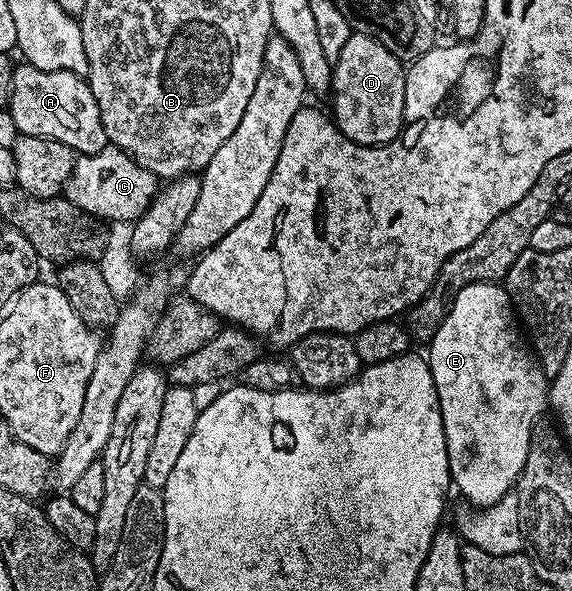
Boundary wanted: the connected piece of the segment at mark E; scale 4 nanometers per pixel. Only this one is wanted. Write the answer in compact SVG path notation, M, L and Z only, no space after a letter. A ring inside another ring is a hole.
M473 282L464 288L460 288L460 292L454 297L454 301L450 303L450 311L444 316L440 328L436 328L436 332L430 337L428 349L430 349L430 354L428 353L430 371L432 372L432 380L436 384L438 407L444 424L446 455L450 461L450 481L453 489L459 490L471 502L471 507L483 508L494 505L504 495L515 489L518 477L522 475L524 460L530 451L530 437L534 431L534 423L543 417L542 409L545 411L548 406L548 379L545 372L542 371L542 365L534 357L519 323L516 321L514 308L510 304L510 298L506 295L505 285L497 282Z

